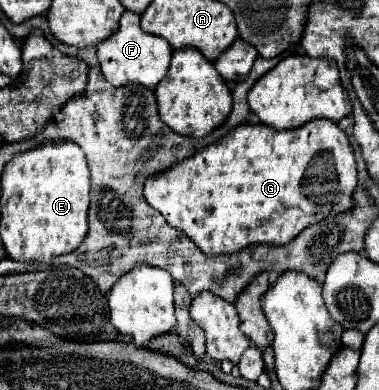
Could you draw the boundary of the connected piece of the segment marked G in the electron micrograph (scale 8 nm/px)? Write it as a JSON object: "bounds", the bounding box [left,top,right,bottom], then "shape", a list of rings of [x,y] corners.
{"bounds":[145,120,357,256],"shape":[[[311,120],[309,124],[301,126],[301,128],[295,128],[295,130],[285,130],[285,132],[279,132],[279,130],[273,130],[271,126],[265,126],[265,124],[243,124],[243,126],[237,126],[231,134],[227,134],[221,142],[217,144],[211,144],[207,148],[203,148],[201,152],[197,152],[197,156],[191,156],[175,166],[171,166],[169,170],[157,174],[157,176],[151,176],[147,182],[145,182],[145,198],[147,202],[159,210],[165,220],[169,222],[169,226],[185,232],[197,246],[203,254],[211,254],[211,256],[217,256],[217,254],[235,254],[251,244],[275,244],[275,246],[283,246],[287,244],[289,240],[295,240],[295,236],[299,236],[301,230],[305,230],[307,226],[315,224],[315,222],[321,222],[325,220],[327,216],[335,216],[335,214],[341,214],[341,212],[349,212],[353,210],[353,192],[355,192],[355,186],[357,186],[357,166],[355,166],[355,156],[353,156],[353,148],[349,146],[349,138],[347,134],[333,122],[329,120]]]}

